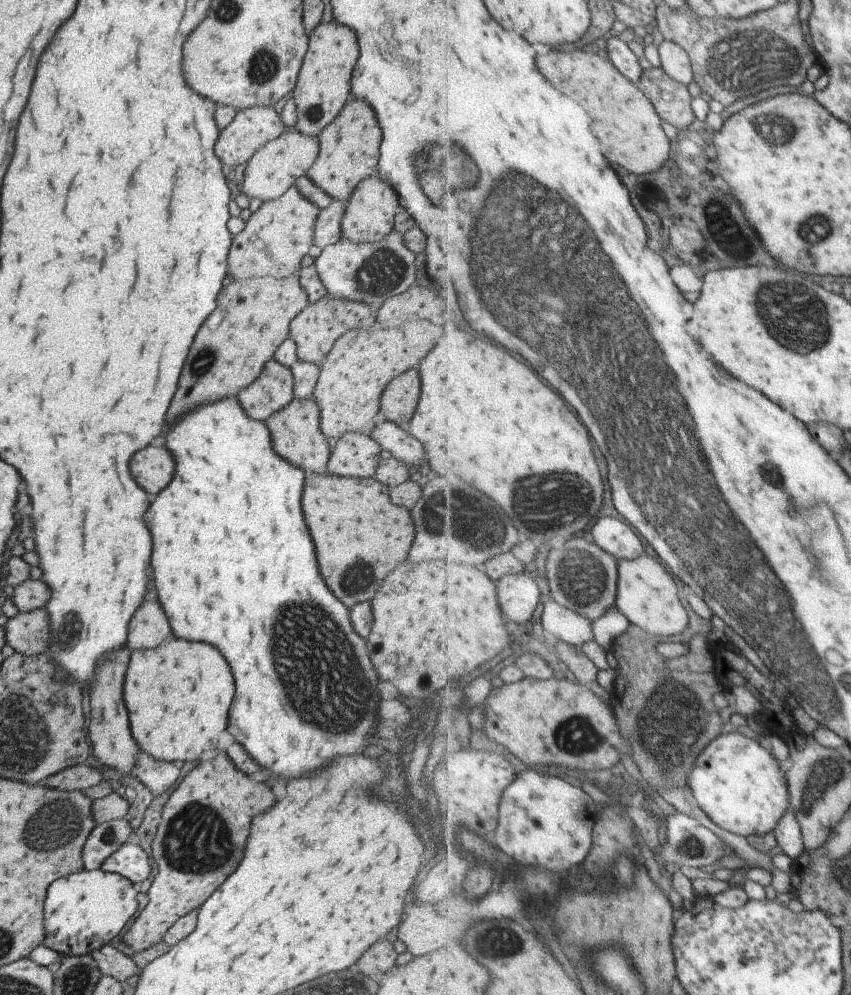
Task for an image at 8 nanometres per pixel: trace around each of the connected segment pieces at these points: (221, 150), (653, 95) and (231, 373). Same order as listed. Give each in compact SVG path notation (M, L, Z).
M272 106L253 107L237 111L215 142L215 156L223 166L247 162L262 144L273 140L285 128Z
M662 68L644 71L640 89L652 100L662 120L675 126L679 132L688 132L687 126L696 118L693 100L685 83L673 80Z
M297 270L282 279L265 276L243 280L243 282L235 280L219 290L215 310L211 312L211 316L207 316L207 320L203 320L197 334L193 336L187 360L179 374L177 390L167 408L167 416L165 416L167 424L171 424L179 414L187 412L189 408L201 402L211 402L223 396L235 397L243 387L252 383L260 375L263 365L267 364L274 355L275 348L287 338L288 324L291 319L309 303L306 292L299 284L299 277L299 270Z

